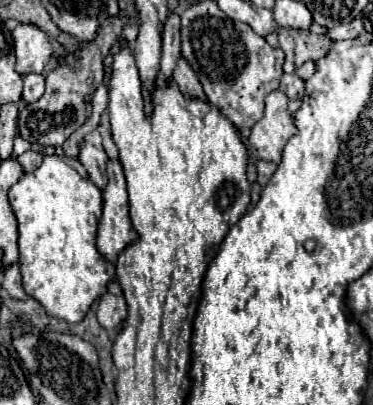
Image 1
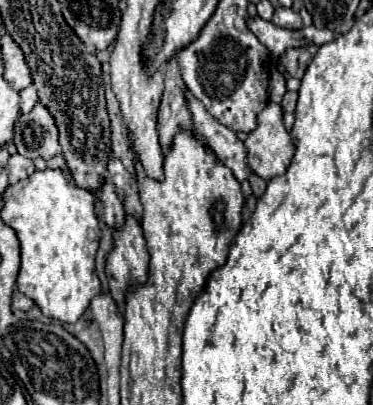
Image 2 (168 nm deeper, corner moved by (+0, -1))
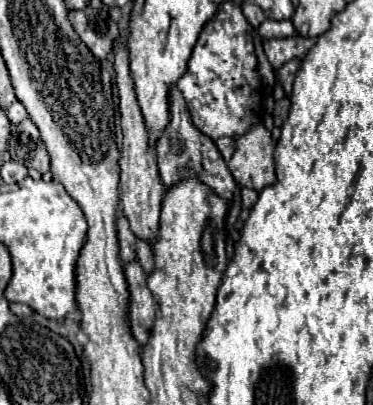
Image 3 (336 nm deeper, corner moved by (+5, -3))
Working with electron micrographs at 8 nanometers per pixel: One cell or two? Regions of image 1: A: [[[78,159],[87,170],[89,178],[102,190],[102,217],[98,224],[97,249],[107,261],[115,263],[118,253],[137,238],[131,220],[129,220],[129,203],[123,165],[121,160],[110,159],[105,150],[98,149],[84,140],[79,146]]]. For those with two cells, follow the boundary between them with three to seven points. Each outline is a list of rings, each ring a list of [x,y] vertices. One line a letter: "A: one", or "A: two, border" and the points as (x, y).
A: two, border (109, 158), (105, 164), (107, 182), (101, 189)

